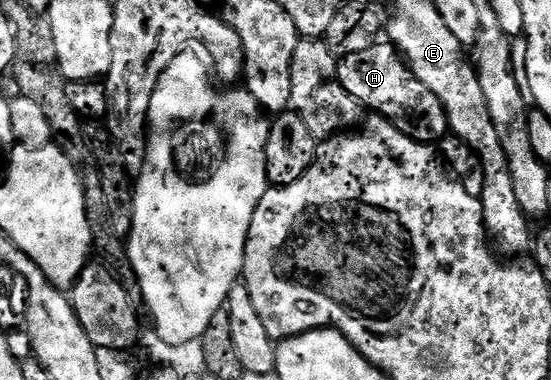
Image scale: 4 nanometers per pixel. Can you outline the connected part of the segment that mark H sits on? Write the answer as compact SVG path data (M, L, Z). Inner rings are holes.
M372 42L358 54L339 57L336 66L338 82L346 94L360 103L361 109L383 116L395 128L402 130L402 134L414 138L419 144L439 145L440 140L450 132L442 102L430 90L426 90L422 82L418 82L395 47L391 43L383 43Z

